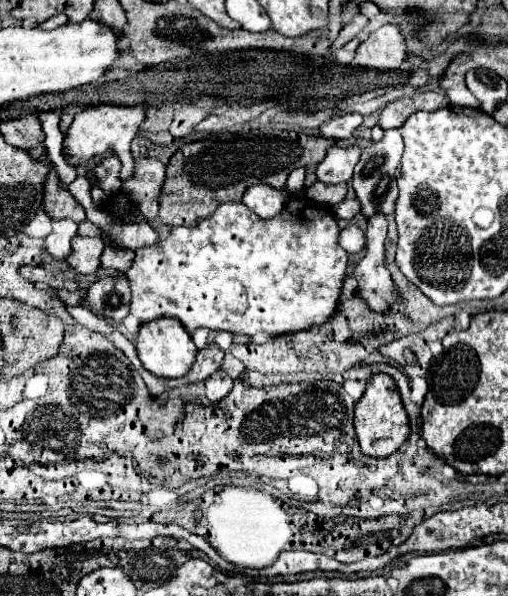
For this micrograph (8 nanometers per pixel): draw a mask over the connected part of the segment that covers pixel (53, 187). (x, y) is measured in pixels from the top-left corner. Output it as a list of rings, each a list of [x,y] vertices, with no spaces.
[[[55,167],[49,169],[43,183],[43,209],[51,219],[73,219],[75,223],[85,219],[85,209],[75,201],[69,189],[61,185]]]

